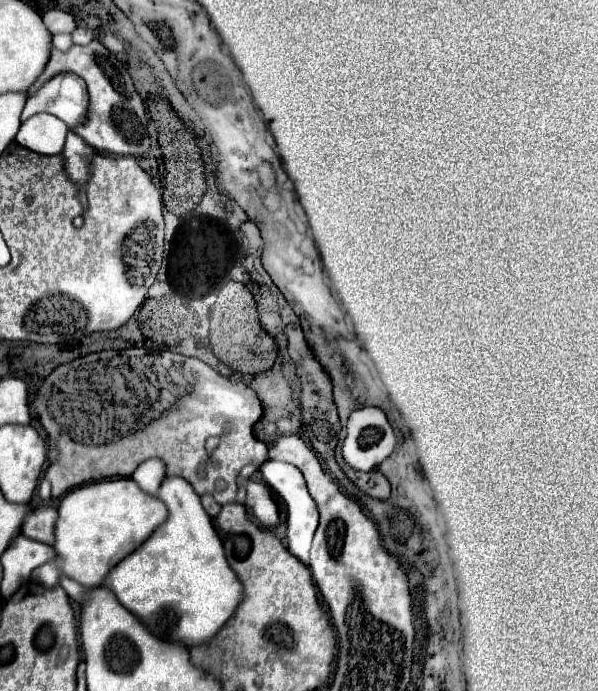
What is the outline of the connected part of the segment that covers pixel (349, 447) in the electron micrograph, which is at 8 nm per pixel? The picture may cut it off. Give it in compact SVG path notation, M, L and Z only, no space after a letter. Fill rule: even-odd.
M367 406L351 412L341 454L351 468L369 472L393 452L393 444L395 436L383 410Z

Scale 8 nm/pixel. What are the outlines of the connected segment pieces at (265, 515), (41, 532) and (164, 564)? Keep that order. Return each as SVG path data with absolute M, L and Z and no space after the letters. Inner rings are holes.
M241 476L237 478L237 486L245 486L245 502L243 506L253 512L257 522L263 528L275 526L275 512L273 512L273 500L269 494L263 494L263 484L257 482L245 482Z
M41 506L31 510L21 526L21 534L37 540L37 542L45 542L45 544L53 544L53 524L57 518L57 510L49 508L49 506Z
M157 458L143 462L131 478L143 492L159 498L167 506L169 514L141 546L111 568L111 572L129 572L129 592L141 592L141 620L153 634L169 640L169 636L177 636L177 612L173 612L173 600L169 600L169 592L165 592L165 580L169 580L173 572L189 568L189 564L193 564L193 560L201 560L201 556L225 556L225 552L211 518L203 510L199 496L187 480L177 476L169 478L165 474L165 464Z

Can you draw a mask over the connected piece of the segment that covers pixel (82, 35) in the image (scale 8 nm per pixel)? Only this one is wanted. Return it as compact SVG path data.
M79 26L71 32L71 38L73 38L73 44L89 44L93 40L93 32L89 28Z

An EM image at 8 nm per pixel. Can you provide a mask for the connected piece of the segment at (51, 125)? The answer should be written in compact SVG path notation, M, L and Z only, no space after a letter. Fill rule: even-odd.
M35 114L21 124L15 140L31 152L55 156L61 154L67 132L69 130L65 122L61 122L53 114Z

